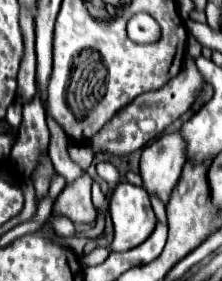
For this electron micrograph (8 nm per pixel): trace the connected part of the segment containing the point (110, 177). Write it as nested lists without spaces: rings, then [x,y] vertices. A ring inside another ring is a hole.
[[[103,161],[96,166],[97,174],[109,184],[109,192],[106,195],[106,200],[109,203],[110,196],[112,195],[116,184],[123,178],[116,167],[107,161]]]

